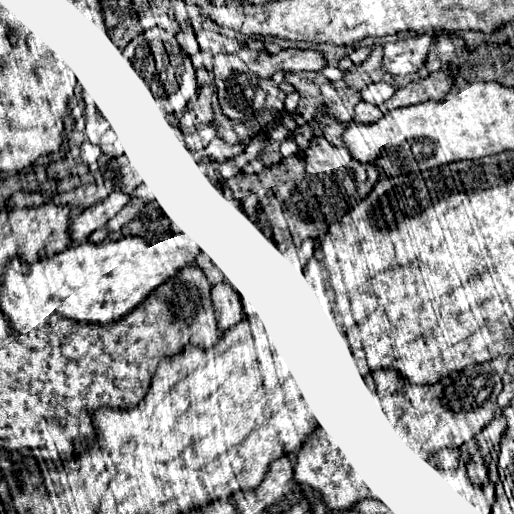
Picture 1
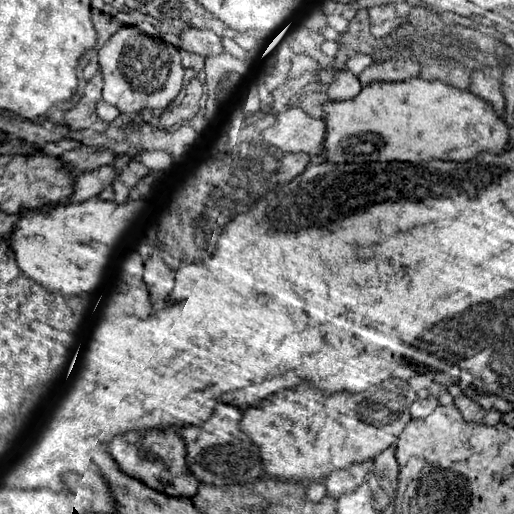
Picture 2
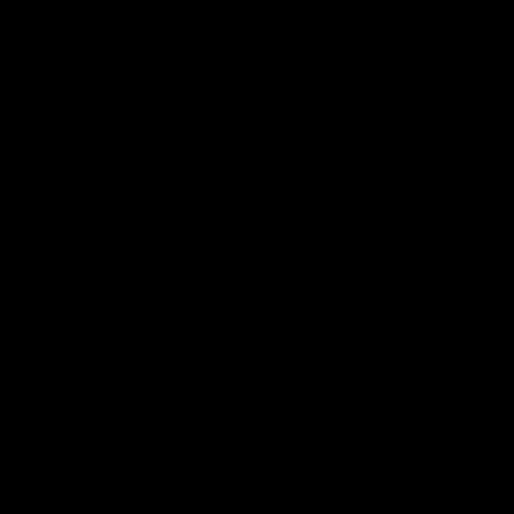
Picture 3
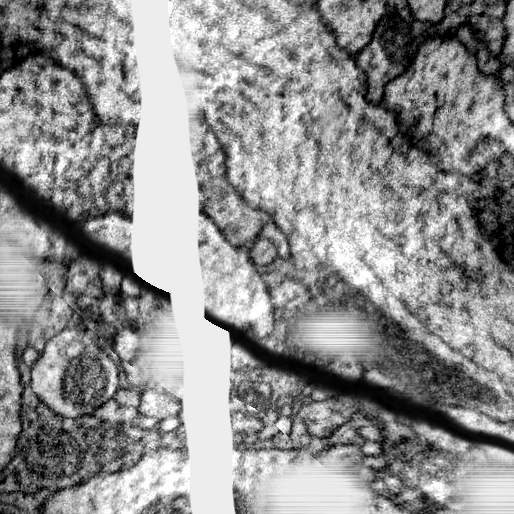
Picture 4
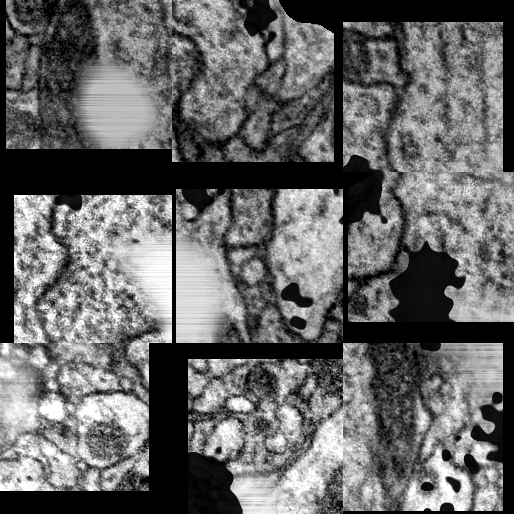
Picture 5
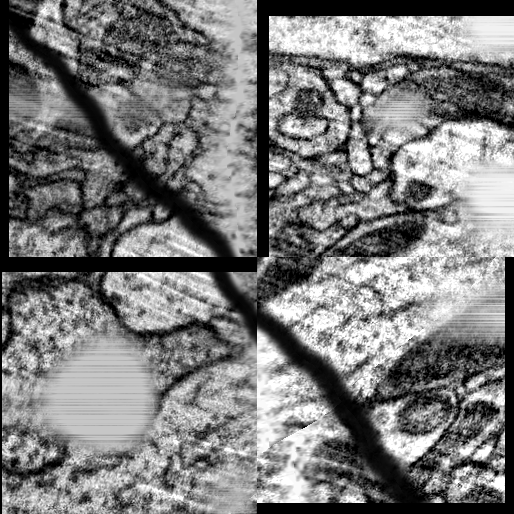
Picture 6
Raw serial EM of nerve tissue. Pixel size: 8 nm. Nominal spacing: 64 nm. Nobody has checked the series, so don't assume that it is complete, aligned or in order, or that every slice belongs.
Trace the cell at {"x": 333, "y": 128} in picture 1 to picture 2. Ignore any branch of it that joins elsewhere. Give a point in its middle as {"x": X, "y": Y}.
{"x": 313, "y": 103}

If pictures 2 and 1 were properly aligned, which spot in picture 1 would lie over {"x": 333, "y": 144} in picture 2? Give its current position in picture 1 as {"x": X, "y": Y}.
{"x": 402, "y": 152}

